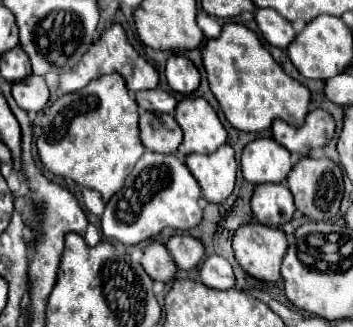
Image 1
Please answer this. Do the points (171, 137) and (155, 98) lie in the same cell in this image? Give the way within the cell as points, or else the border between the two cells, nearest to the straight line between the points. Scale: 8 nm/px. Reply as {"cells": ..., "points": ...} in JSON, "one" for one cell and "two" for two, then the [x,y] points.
{"cells":"two","points":[[140,111],[152,112],[157,114],[173,114]]}

